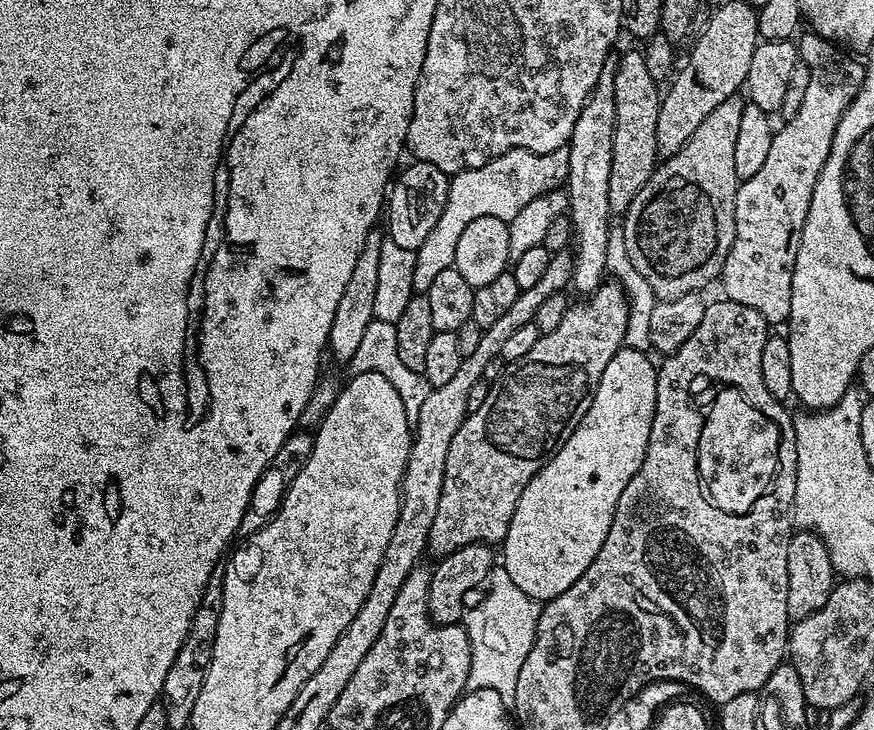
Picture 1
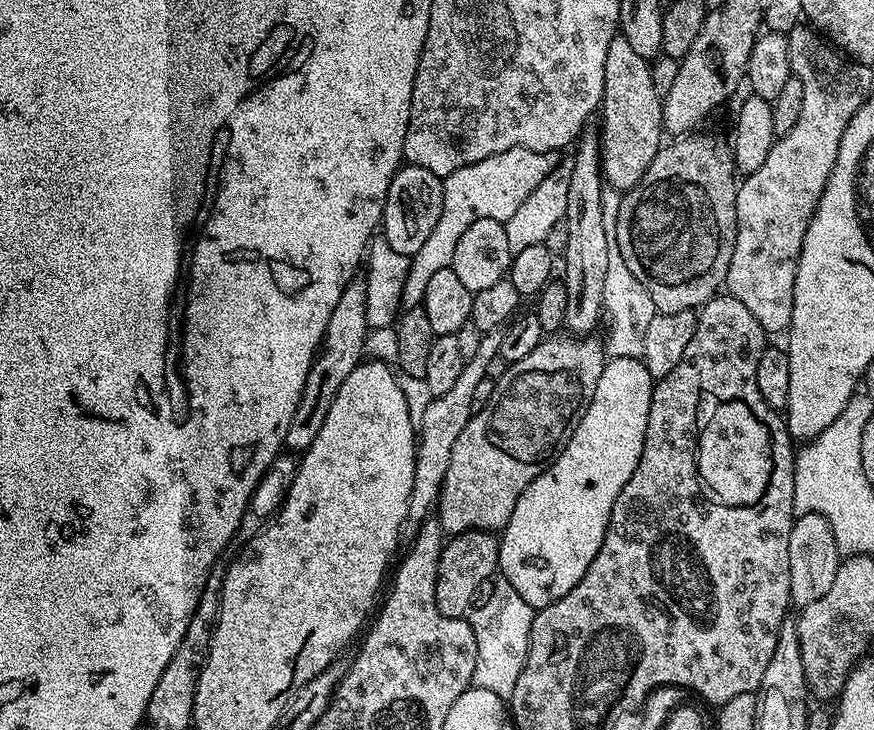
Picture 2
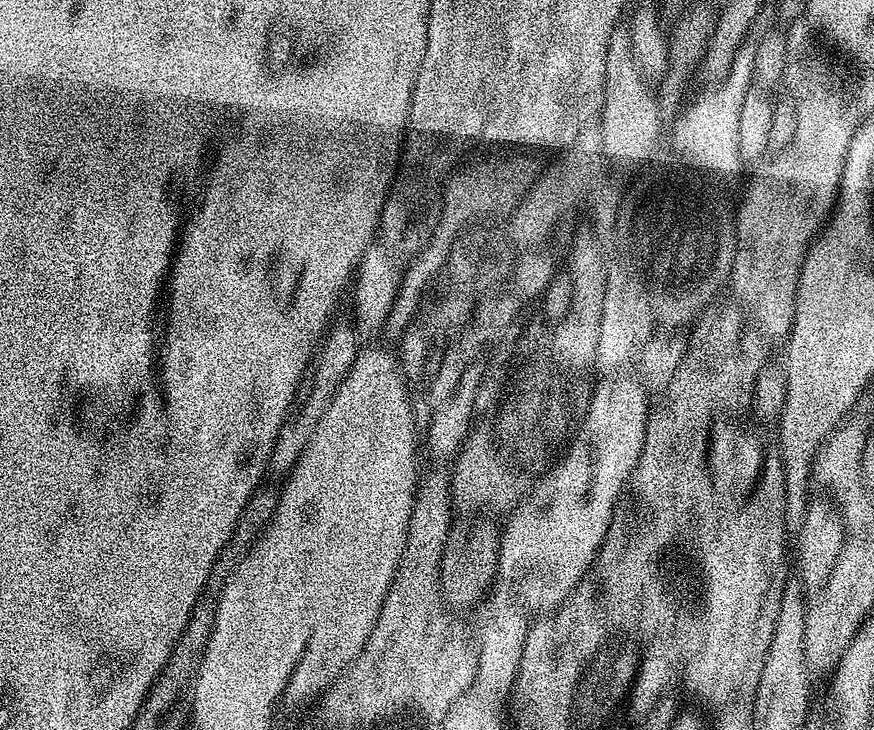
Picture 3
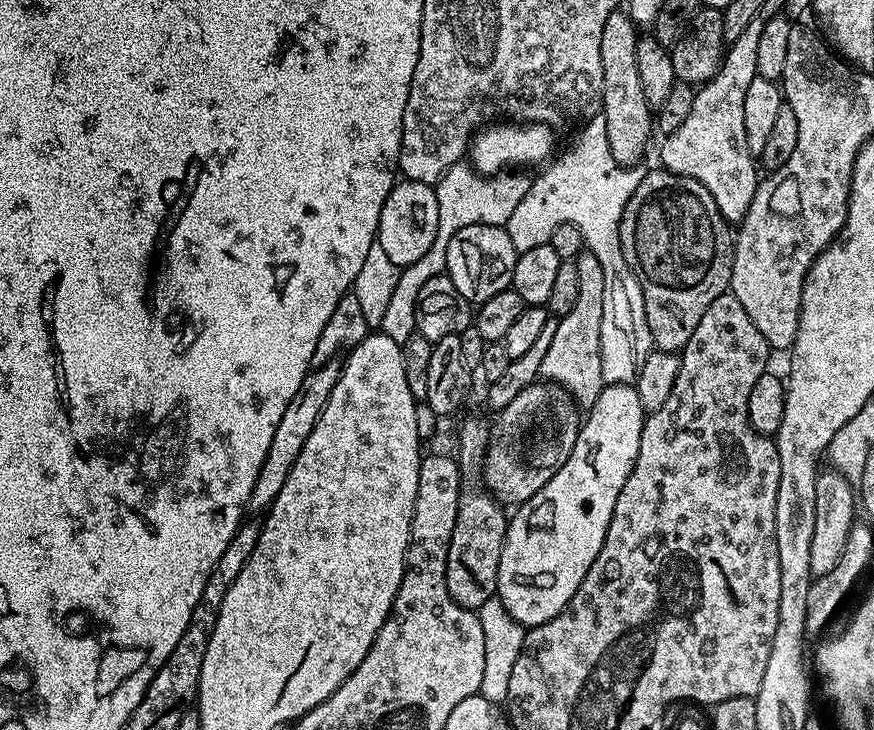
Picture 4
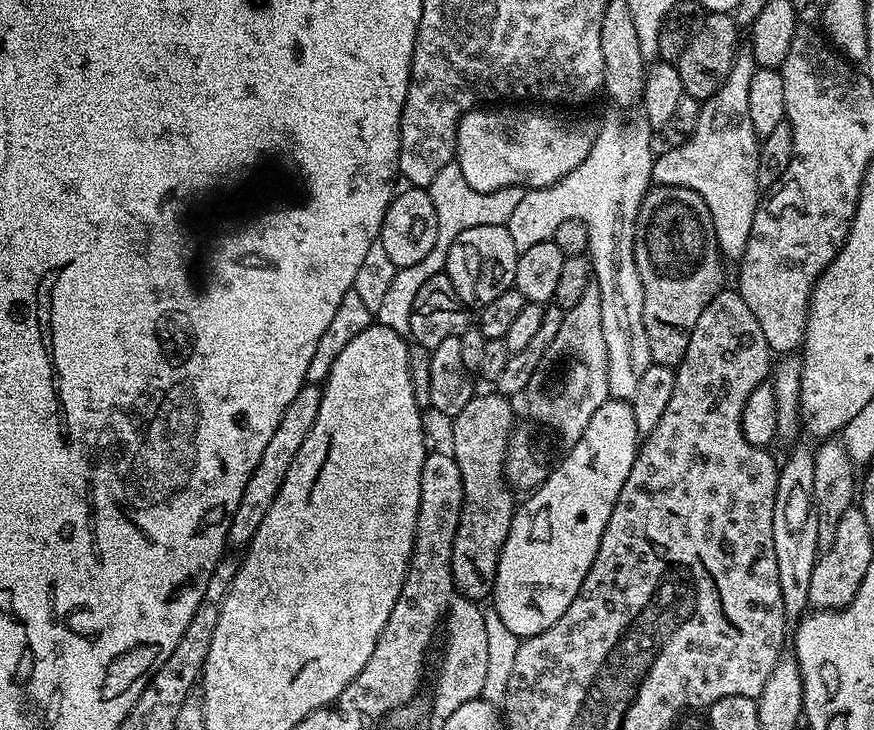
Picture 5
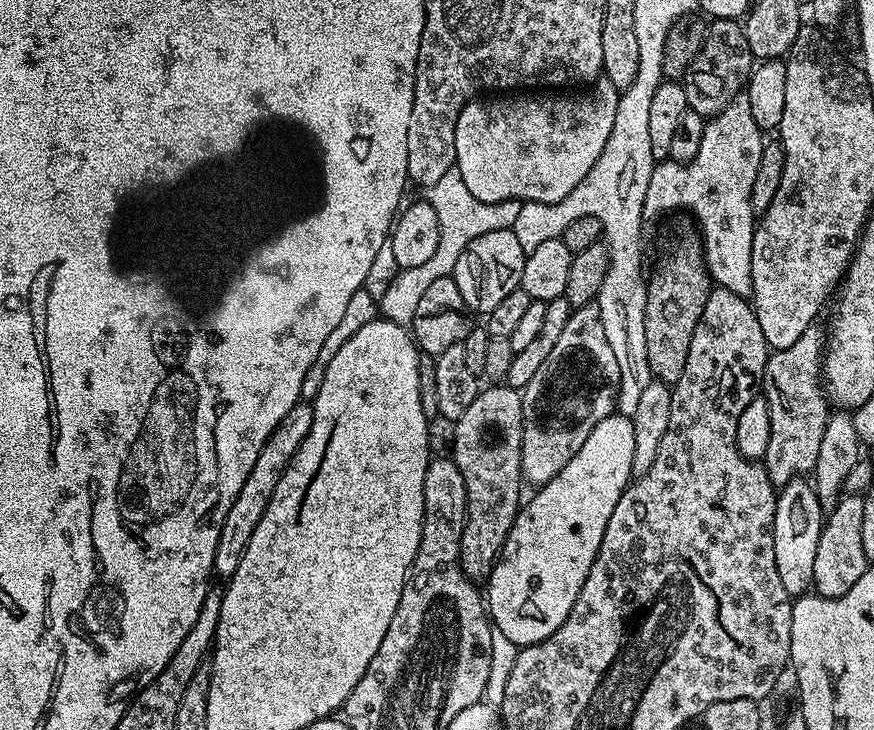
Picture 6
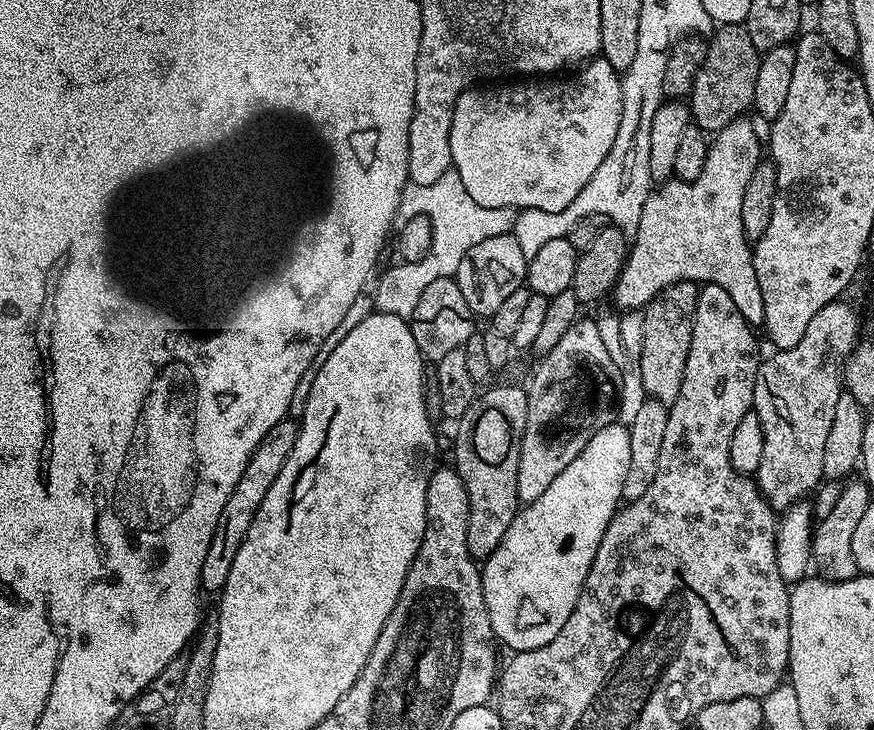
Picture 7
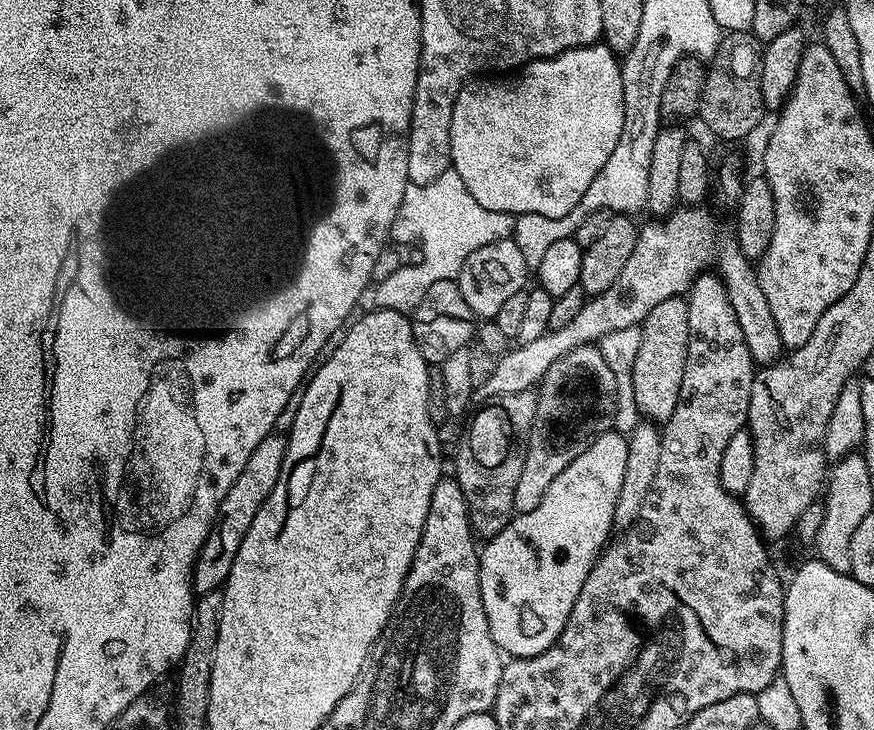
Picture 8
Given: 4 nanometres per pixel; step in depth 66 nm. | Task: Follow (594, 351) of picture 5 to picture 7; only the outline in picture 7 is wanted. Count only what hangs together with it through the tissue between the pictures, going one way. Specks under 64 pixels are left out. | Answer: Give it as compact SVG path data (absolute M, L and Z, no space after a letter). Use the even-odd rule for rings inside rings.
M576 319L570 326L570 330L566 330L566 334L562 334L562 339L558 341L558 346L554 346L554 350L545 352L539 357L540 365L537 366L536 373L532 376L532 381L526 384L528 393L526 430L522 434L522 450L518 454L518 498L521 505L533 504L535 500L542 498L542 493L546 490L546 486L550 486L550 482L554 482L554 478L558 478L558 474L562 474L562 470L566 470L566 466L570 466L570 462L574 462L574 458L578 458L578 454L582 454L582 446L586 446L586 442L590 442L590 438L594 438L594 434L598 434L598 430L610 426L617 419L620 398L620 371L618 366L614 366L614 358L610 358L610 350L606 350L606 342L602 342L599 323L595 319L584 319Z

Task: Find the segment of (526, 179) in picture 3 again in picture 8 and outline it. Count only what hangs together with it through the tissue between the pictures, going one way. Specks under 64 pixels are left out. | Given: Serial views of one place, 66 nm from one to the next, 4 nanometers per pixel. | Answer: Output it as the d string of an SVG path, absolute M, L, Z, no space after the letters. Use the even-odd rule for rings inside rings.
M453 168L438 174L434 182L426 182L426 186L408 183L398 206L398 214L394 214L390 236L400 244L420 244L424 261L421 264L405 263L394 270L390 278L379 281L370 292L373 305L405 314L415 312L418 302L422 302L426 290L430 290L434 282L456 280L466 258L470 258L474 250L509 239L515 228L515 216L502 210L486 210L486 206L482 206L482 202L466 190L466 182L458 178Z

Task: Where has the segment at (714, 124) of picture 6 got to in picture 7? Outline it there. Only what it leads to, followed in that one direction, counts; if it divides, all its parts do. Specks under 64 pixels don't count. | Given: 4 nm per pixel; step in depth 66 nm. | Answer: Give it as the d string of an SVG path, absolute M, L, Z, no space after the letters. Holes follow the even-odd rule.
M748 118L730 122L730 126L711 137L706 164L702 166L702 174L698 174L698 178L665 180L648 193L646 206L642 206L642 218L638 218L638 230L630 240L624 268L616 279L614 297L621 313L643 310L659 292L691 280L700 286L722 286L722 290L730 294L734 306L738 306L738 314L742 314L748 324L763 325L766 309L762 303L762 290L758 290L758 274L754 274L753 245L742 230L742 194L746 194L746 186L750 186L750 174L754 174L762 162L760 148L762 152L762 136L752 129Z

